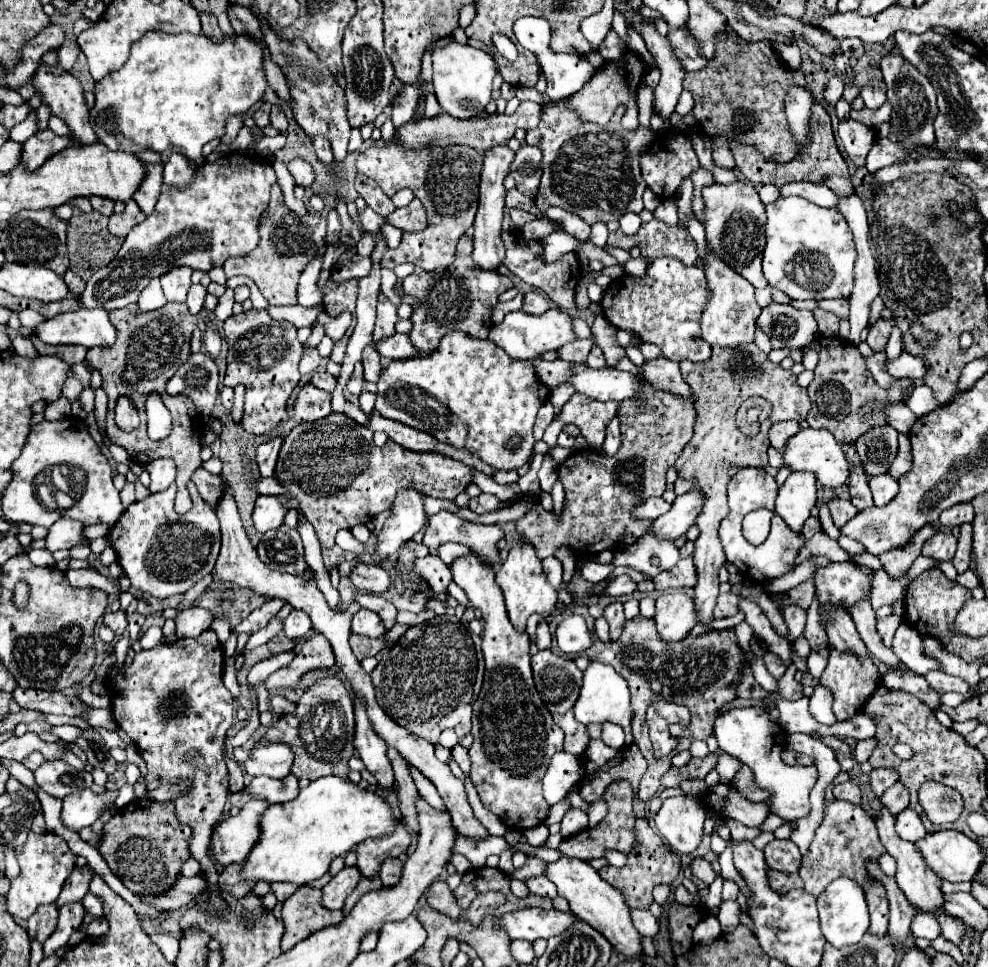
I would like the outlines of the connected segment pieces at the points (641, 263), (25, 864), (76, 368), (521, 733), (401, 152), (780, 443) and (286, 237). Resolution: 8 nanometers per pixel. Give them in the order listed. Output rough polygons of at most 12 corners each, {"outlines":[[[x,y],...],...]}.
{"outlines":[[[630,258],[624,264],[626,274],[642,276],[648,262],[640,258]],[[54,832],[16,848],[8,912],[26,920],[58,900],[76,856]],[[83,363],[71,367],[84,388],[90,387],[91,373]],[[474,552],[452,580],[484,620],[470,778],[508,828],[548,816],[564,736],[536,692],[530,640]],[[370,146],[356,168],[386,196],[410,188],[428,228],[384,268],[448,268],[476,216],[482,154]],[[796,420],[772,424],[770,444],[782,452],[786,440],[800,430]],[[272,186],[260,244],[224,264],[276,306],[296,304],[326,220],[300,222]]]}

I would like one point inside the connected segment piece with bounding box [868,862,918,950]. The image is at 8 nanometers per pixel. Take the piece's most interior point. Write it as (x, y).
(901, 912)

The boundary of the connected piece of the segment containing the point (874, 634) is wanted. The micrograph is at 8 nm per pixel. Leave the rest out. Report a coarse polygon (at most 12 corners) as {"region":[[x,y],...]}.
{"region":[[870,602],[850,612],[872,658],[898,670],[902,662],[884,646]]}

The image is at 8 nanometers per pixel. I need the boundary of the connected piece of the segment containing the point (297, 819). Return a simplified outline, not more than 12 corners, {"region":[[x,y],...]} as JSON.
{"region":[[336,776],[270,804],[242,880],[306,886],[392,832],[390,804]]}

